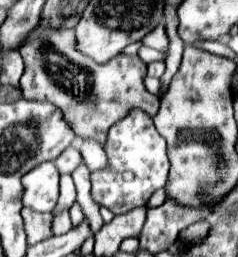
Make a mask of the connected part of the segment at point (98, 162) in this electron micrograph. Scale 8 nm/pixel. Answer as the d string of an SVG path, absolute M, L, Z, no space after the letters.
M84 138L84 140L82 140L80 152L82 152L82 158L86 160L90 172L96 170L96 168L100 168L100 166L104 166L104 162L106 162L102 146L100 146L96 140L92 140L92 138Z

